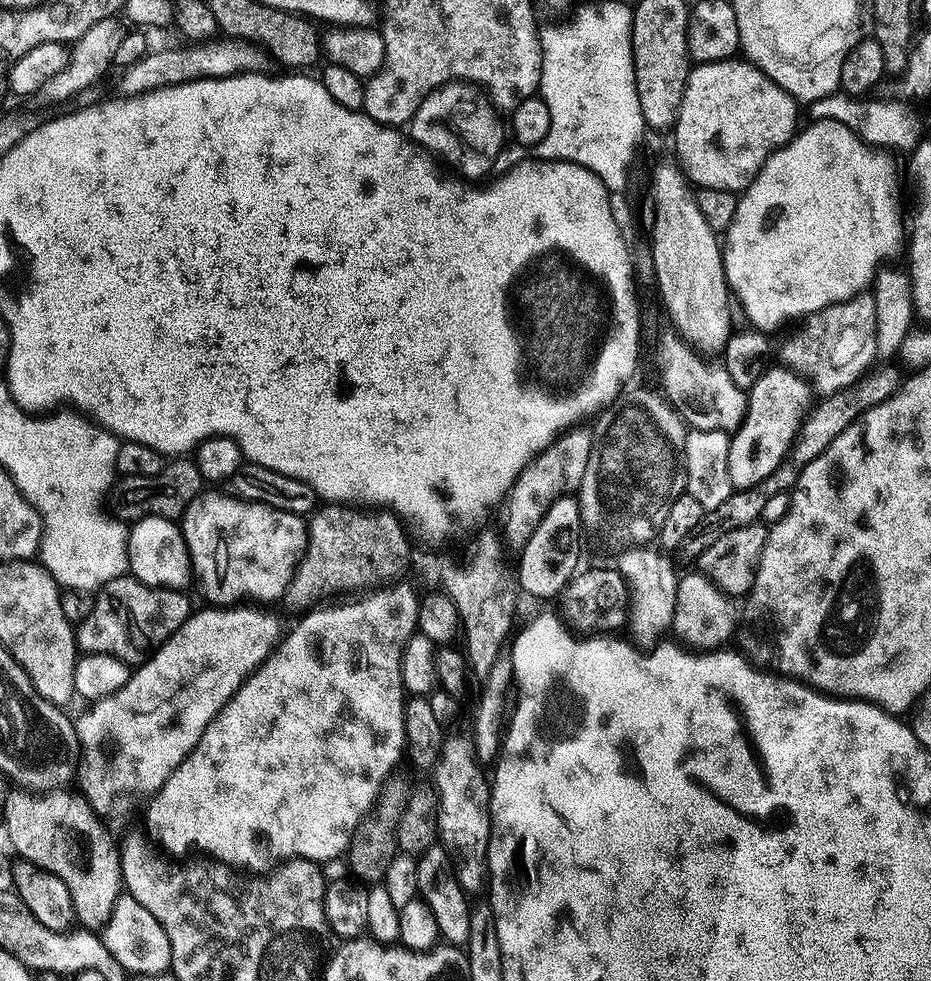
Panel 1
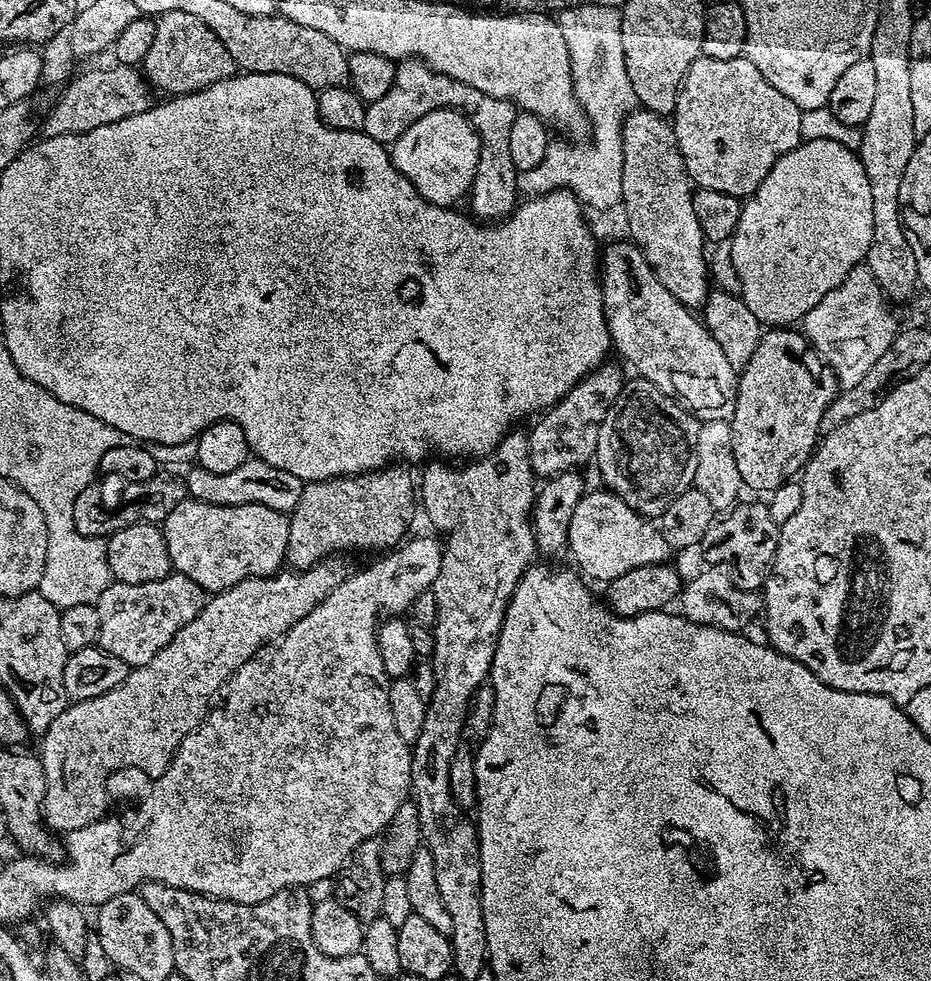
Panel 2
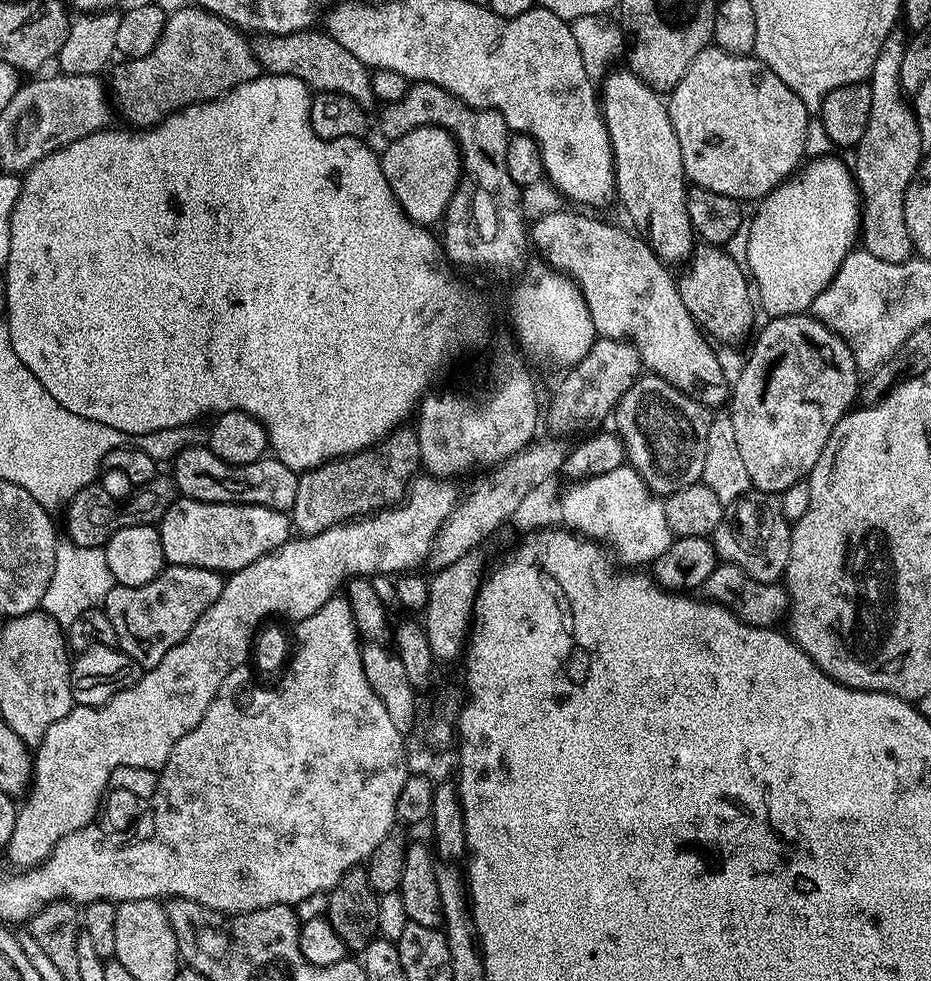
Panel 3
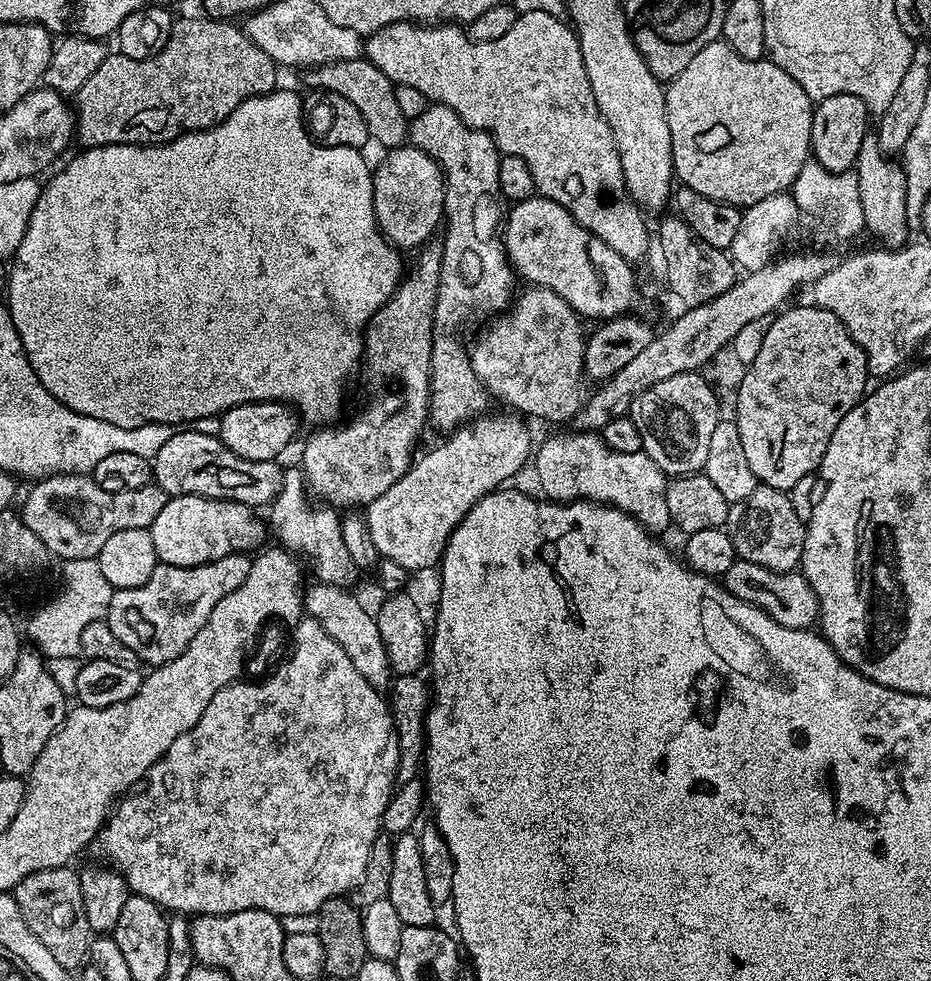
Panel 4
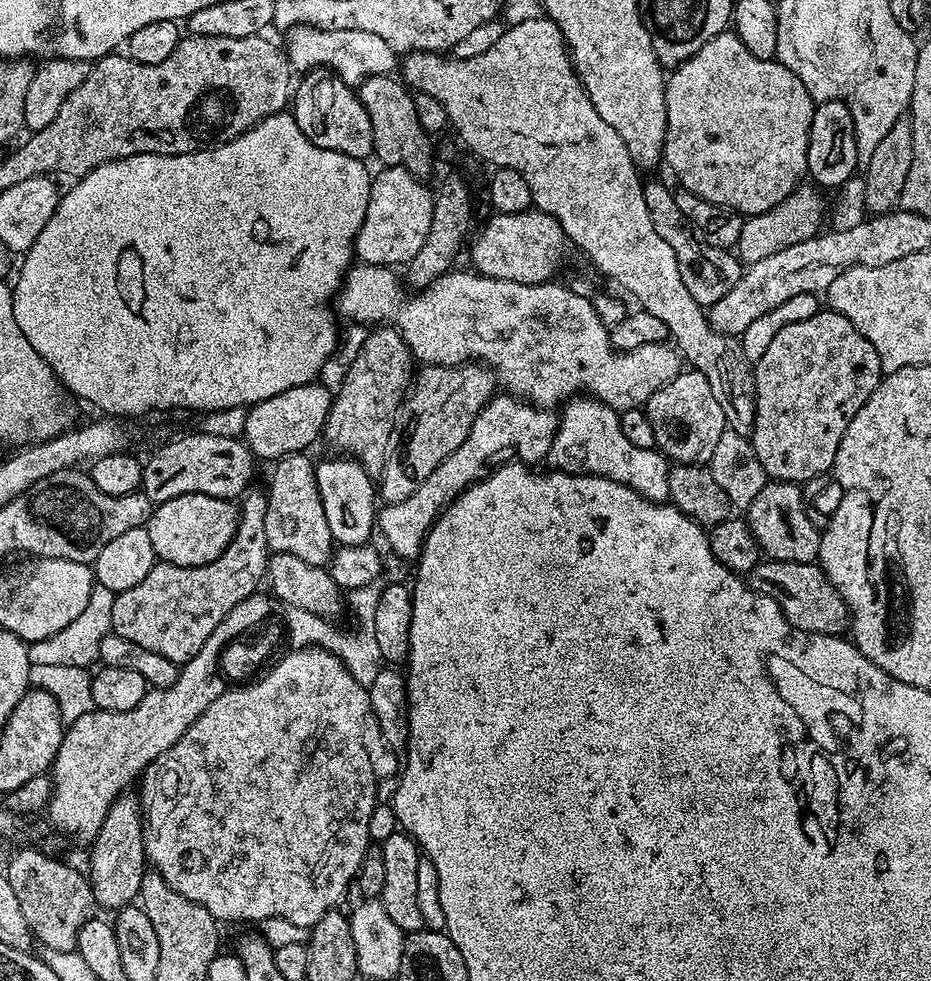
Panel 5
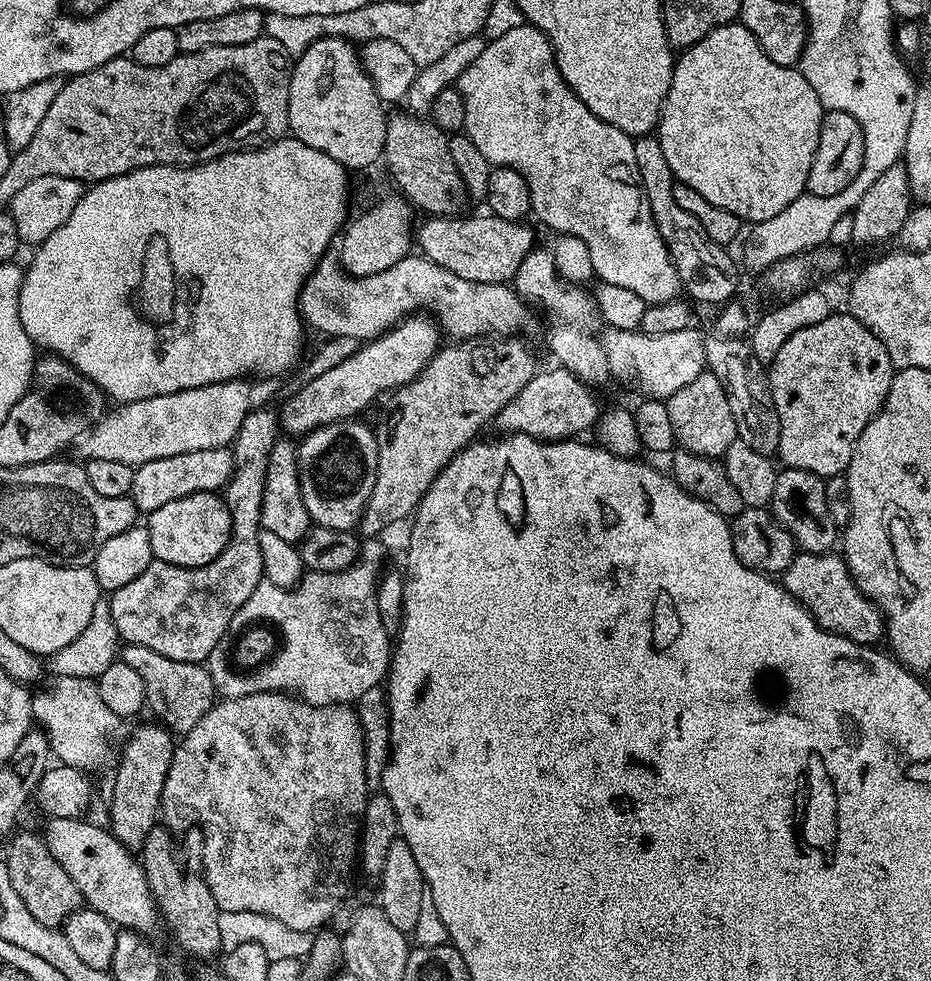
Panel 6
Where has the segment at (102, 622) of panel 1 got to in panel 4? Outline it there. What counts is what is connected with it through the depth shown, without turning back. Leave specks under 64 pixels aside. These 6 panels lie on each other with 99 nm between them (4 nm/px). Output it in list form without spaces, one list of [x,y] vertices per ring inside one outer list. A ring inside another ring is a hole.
[[[235,552],[193,568],[157,563],[154,574],[150,574],[142,586],[113,591],[106,617],[110,630],[114,630],[115,636],[134,650],[137,661],[145,660],[148,666],[170,662],[178,658],[178,654],[190,646],[194,634],[206,626],[206,618],[210,618],[214,606],[246,582],[252,561],[251,555]]]

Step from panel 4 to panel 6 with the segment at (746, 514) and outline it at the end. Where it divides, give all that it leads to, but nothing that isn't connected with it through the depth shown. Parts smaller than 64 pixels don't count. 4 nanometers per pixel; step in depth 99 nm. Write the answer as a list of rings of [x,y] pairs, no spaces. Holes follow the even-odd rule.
[[[787,466],[776,473],[774,494],[770,511],[782,527],[791,534],[800,552],[823,554],[832,552],[838,544],[838,524],[828,509],[828,496],[824,493],[825,481],[810,470],[798,470]]]

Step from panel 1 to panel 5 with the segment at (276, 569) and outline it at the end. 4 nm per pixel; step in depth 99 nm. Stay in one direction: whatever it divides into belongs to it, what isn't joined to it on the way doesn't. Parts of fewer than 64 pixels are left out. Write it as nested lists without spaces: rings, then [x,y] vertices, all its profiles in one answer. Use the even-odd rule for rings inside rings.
[[[182,494],[155,505],[146,527],[157,561],[179,568],[193,568],[214,562],[214,558],[230,546],[237,523],[238,508],[233,501],[214,498],[210,494]]]

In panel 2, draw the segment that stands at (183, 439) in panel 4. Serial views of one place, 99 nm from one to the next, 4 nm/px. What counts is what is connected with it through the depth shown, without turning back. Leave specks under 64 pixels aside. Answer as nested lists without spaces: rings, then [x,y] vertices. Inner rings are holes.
[[[249,458],[245,464],[238,466],[238,470],[230,470],[230,474],[210,474],[199,466],[189,467],[187,471],[186,492],[191,499],[226,506],[270,506],[270,510],[278,510],[285,514],[291,514],[296,509],[305,485],[305,481],[294,478],[294,474],[289,474],[287,470],[278,470],[278,466],[270,466],[255,458]]]

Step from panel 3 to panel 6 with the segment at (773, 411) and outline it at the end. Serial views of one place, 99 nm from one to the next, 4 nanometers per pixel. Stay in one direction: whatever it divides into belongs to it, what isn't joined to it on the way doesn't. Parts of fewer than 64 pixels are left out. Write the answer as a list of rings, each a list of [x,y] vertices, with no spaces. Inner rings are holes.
[[[837,311],[814,326],[806,326],[791,334],[775,355],[772,364],[767,365],[768,385],[778,410],[780,441],[776,447],[781,465],[810,470],[821,478],[847,473],[848,463],[854,454],[854,446],[866,430],[868,423],[883,408],[890,394],[894,369],[886,346],[858,318],[847,311]]]

